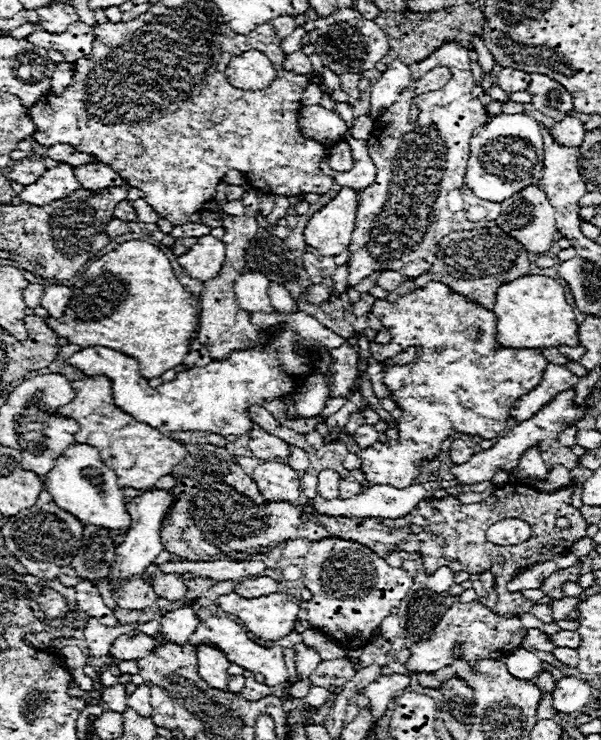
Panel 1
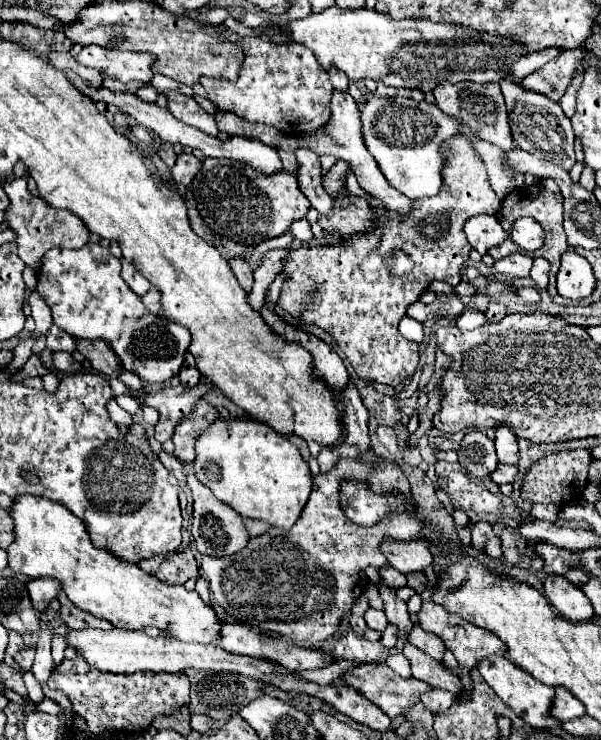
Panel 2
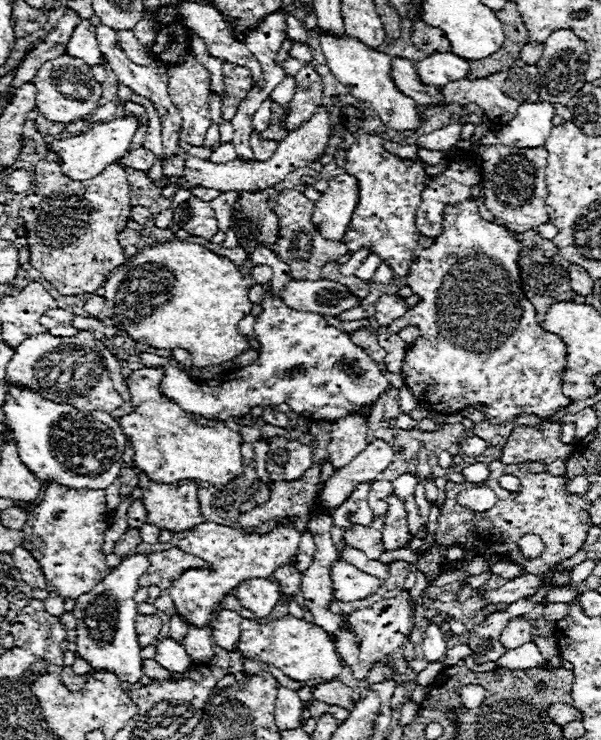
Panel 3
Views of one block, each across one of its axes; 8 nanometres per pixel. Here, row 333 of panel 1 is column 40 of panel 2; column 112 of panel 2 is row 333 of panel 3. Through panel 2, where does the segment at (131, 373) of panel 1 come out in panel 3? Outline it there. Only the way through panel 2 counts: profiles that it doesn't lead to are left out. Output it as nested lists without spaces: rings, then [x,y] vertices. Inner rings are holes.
[[[268,292],[264,294],[260,304],[262,304],[262,314],[256,318],[254,324],[260,348],[258,348],[258,360],[252,366],[225,373],[218,380],[211,379],[206,382],[206,380],[192,380],[186,372],[178,368],[176,360],[170,360],[166,366],[162,366],[166,370],[166,378],[162,378],[162,394],[174,398],[186,412],[194,412],[204,418],[214,418],[220,422],[224,422],[230,416],[240,418],[248,414],[250,408],[264,406],[266,402],[270,404],[286,402],[300,416],[306,416],[310,420],[336,422],[352,412],[362,412],[366,408],[372,408],[374,402],[380,398],[380,394],[384,394],[390,388],[390,382],[380,372],[380,366],[358,344],[350,340],[350,332],[330,326],[310,312],[296,312],[288,308],[282,300],[270,298]]]

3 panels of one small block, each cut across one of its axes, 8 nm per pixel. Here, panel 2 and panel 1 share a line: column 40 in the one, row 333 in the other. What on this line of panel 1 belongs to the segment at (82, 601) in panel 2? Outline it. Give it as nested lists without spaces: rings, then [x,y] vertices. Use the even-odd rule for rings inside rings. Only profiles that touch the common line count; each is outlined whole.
[[[522,276],[502,284],[496,294],[494,312],[498,314],[496,340],[504,348],[558,348],[580,344],[572,306],[566,302],[564,288],[554,278]]]

